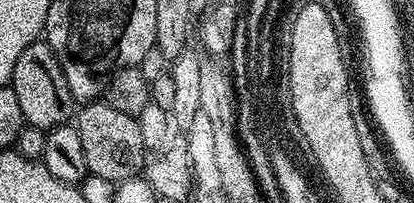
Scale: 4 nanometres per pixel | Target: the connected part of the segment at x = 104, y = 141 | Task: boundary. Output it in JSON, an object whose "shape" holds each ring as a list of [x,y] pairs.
{"shape":[[[94,100],[77,111],[76,125],[84,143],[84,160],[90,174],[104,176],[104,180],[117,184],[143,173],[148,151],[144,136],[140,136],[137,117],[117,111],[106,100]]]}

